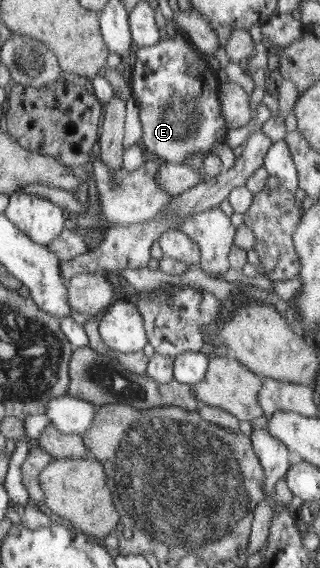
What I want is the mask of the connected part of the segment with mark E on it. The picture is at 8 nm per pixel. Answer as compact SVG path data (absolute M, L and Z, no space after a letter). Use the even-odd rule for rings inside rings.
M176 30L176 35L174 38L165 38L164 40L160 39L158 43L155 43L153 46L150 47L141 47L137 51L137 58L134 63L134 67L131 68L131 96L135 99L137 106L140 110L140 121L142 122L143 127L143 137L139 144L143 143L144 147L148 149L148 151L155 153L158 157L163 158L164 162L172 162L172 163L182 163L186 162L186 158L189 157L195 151L206 151L211 153L211 149L214 148L214 143L219 141L226 141L224 139L224 133L226 133L226 119L223 118L222 112L222 103L216 101L216 93L204 93L206 89L204 89L204 81L206 81L206 75L208 75L208 65L206 65L206 61L202 61L200 59L200 55L188 45L188 41L179 34L179 30Z

